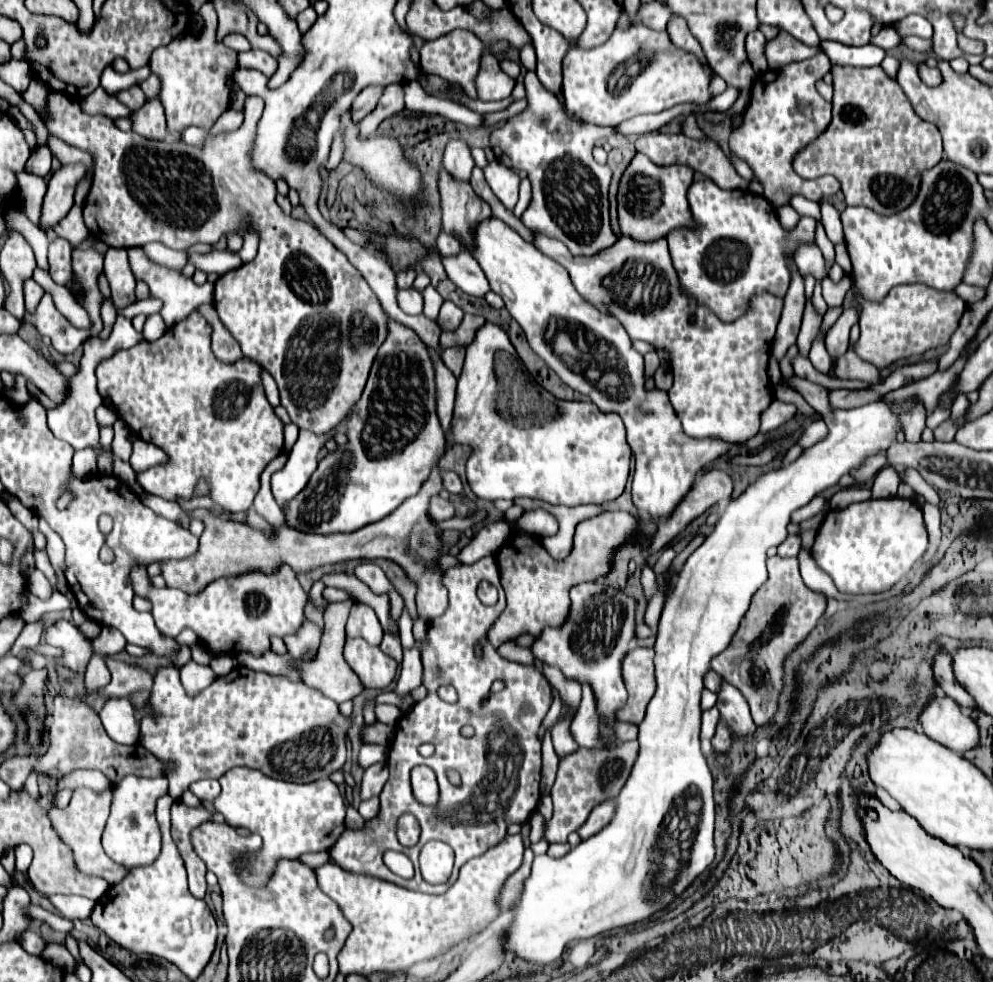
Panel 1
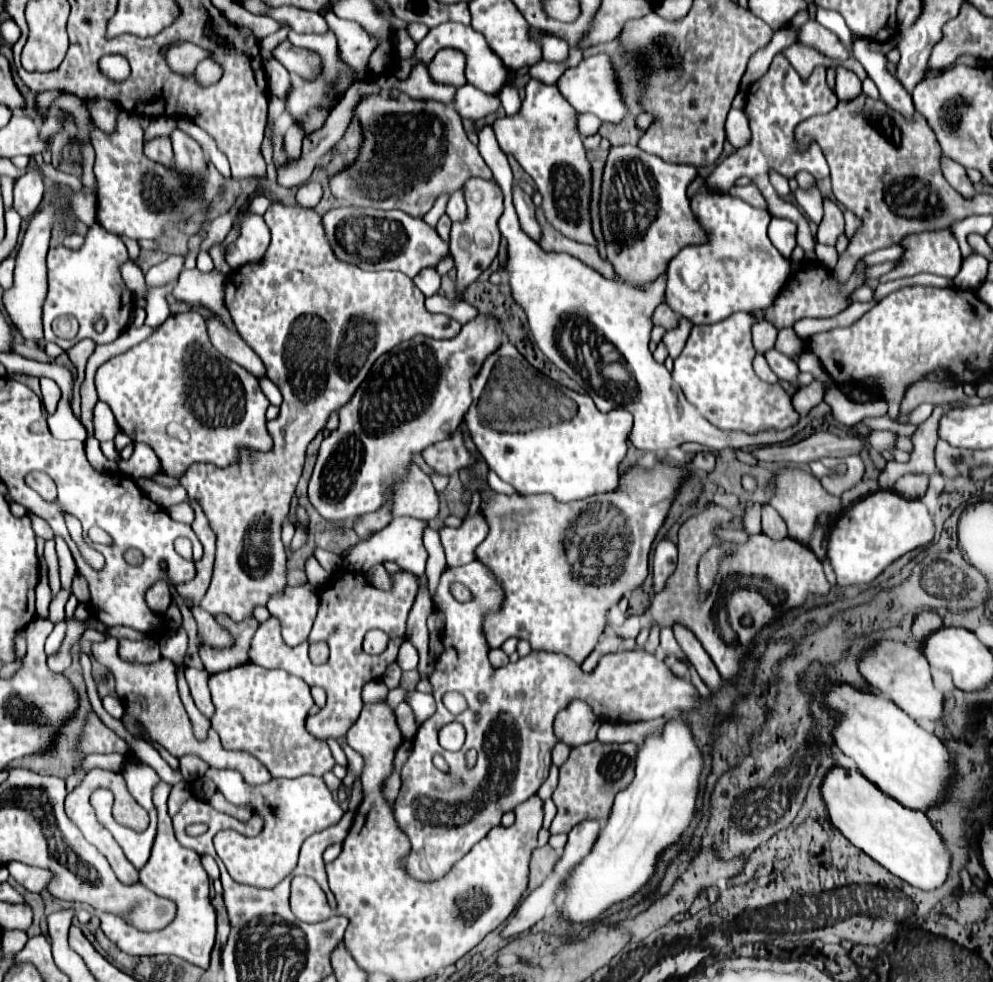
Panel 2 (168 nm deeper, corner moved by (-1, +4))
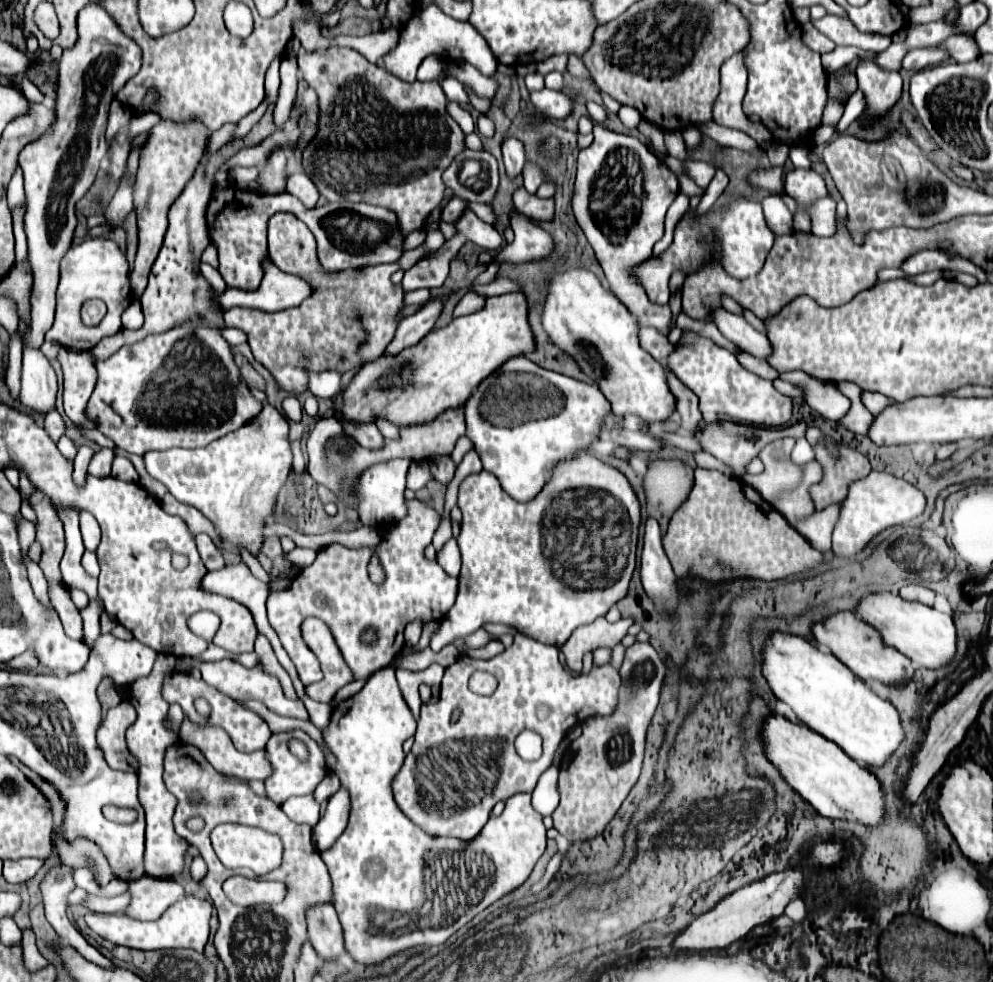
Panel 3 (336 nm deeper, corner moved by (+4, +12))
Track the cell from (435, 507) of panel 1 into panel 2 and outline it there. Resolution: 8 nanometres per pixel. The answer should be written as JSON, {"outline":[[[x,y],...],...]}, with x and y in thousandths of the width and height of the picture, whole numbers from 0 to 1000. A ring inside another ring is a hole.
{"outline":[[[415,476],[405,492],[397,498],[397,512],[395,522],[397,524],[411,524],[419,529],[433,531],[443,520],[443,508],[437,500],[437,494],[429,482],[425,482],[421,476]]]}

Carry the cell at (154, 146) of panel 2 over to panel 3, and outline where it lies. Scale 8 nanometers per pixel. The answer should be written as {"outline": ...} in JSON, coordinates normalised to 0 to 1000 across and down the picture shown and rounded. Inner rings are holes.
{"outline":[[[162,121],[152,131],[150,144],[142,154],[142,168],[134,190],[134,209],[138,215],[138,233],[140,233],[136,270],[130,280],[134,304],[140,304],[148,291],[150,278],[168,235],[170,209],[174,209],[174,203],[182,199],[182,195],[186,192],[186,186],[190,186],[190,182],[194,180],[194,174],[198,174],[202,162],[206,160],[208,142],[210,142],[210,131],[198,123],[178,125],[178,123]]]}

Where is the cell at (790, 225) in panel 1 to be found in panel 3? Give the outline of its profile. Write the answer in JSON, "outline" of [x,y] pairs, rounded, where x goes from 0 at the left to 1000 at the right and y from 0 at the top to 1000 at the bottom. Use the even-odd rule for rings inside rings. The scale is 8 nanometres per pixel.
{"outline":[[[772,199],[766,209],[770,215],[770,225],[780,239],[791,239],[799,235],[799,219],[784,199]]]}

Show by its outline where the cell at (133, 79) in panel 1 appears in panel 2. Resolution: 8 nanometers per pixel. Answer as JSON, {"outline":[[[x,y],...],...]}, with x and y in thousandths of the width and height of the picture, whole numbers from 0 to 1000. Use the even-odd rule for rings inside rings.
{"outline":[[[107,56],[99,64],[103,76],[107,76],[113,85],[123,85],[131,76],[131,66],[123,56]]]}

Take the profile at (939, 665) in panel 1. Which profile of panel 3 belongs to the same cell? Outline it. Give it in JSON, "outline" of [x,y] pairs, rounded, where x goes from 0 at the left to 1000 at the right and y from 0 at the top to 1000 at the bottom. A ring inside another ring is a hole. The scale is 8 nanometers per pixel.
{"outline":[[[911,596],[905,600],[905,606],[913,612],[925,612],[932,616],[940,616],[940,612],[942,612],[942,602],[927,598],[927,596]]]}

